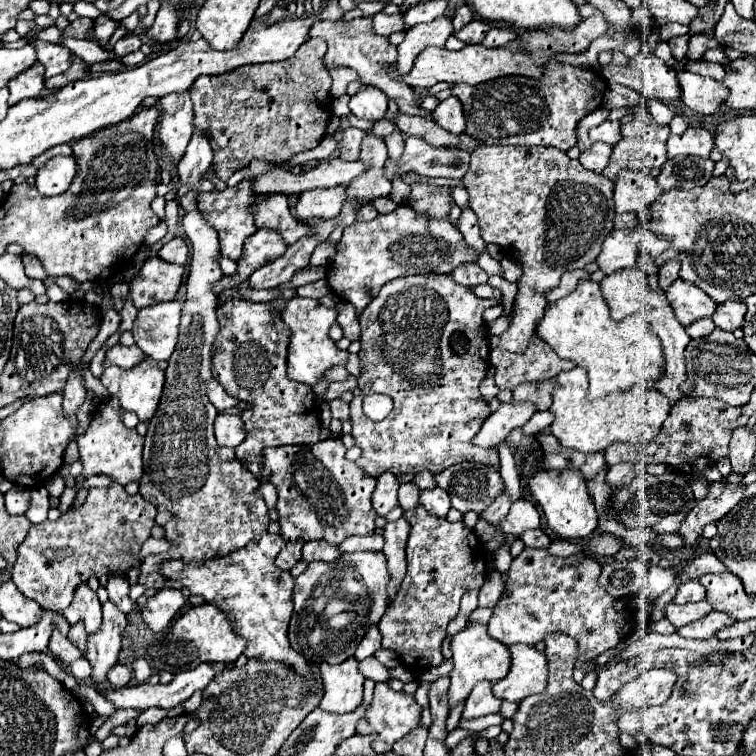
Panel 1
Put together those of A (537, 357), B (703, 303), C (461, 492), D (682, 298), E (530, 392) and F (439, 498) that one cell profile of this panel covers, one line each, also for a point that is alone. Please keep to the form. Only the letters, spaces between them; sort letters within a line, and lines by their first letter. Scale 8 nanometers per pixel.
A
B D
C
E
F

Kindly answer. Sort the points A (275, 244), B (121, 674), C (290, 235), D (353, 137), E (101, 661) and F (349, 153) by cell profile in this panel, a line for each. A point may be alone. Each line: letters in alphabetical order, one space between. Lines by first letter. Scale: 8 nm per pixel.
A
B
C
D F
E

